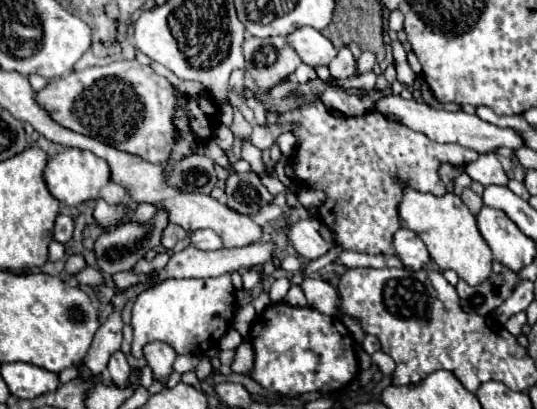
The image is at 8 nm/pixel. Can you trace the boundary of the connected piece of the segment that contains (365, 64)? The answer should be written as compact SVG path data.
M364 51L364 53L360 55L360 59L358 59L358 71L360 71L360 73L368 73L368 71L372 71L374 63L376 63L376 57L374 57L374 53L370 53L370 51Z

